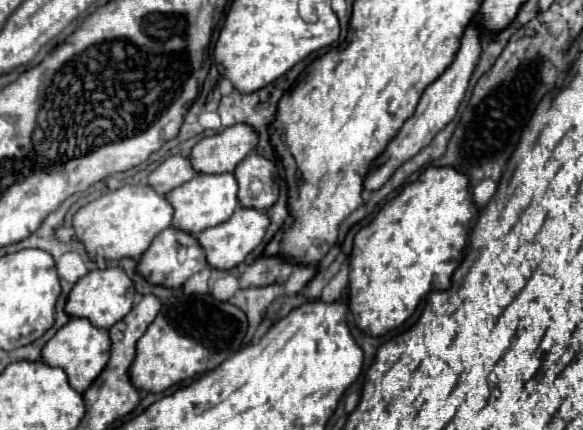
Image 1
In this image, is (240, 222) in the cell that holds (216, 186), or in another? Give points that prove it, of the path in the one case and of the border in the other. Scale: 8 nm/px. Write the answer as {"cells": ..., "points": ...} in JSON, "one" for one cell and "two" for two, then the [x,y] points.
{"cells":"two","points":[[197,237],[204,230],[230,220],[232,214],[241,207]]}

